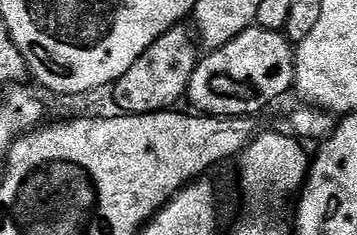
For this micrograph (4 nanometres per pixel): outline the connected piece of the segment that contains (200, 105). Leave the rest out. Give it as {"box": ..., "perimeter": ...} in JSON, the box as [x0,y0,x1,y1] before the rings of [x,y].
{"box":[187,26,296,119],"perimeter":[[[250,26],[237,39],[224,47],[215,48],[205,54],[196,64],[196,72],[188,86],[187,102],[192,102],[201,115],[211,115],[218,119],[242,119],[259,116],[259,111],[276,103],[287,91],[293,90],[296,82],[296,52],[293,43],[283,31],[271,31],[258,26]]]}

